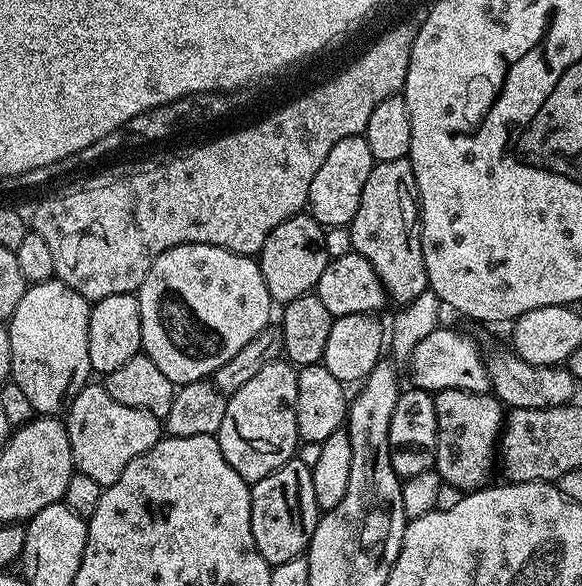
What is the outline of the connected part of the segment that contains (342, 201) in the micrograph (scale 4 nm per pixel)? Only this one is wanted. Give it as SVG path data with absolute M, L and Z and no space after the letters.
M365 135L340 138L340 142L328 150L328 158L324 158L320 170L316 170L316 178L312 178L309 215L326 228L348 226L356 210L360 210L360 194L364 194L364 182L368 182L368 174L372 174L375 163Z

